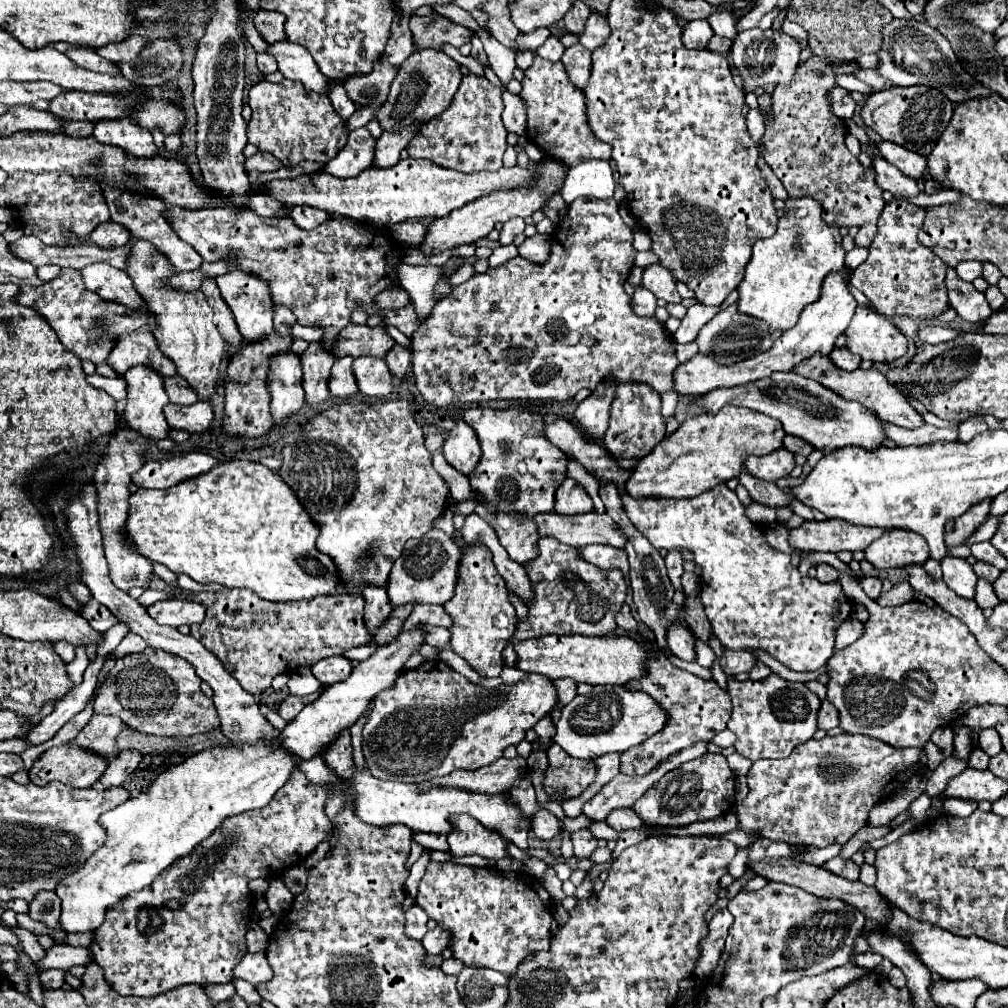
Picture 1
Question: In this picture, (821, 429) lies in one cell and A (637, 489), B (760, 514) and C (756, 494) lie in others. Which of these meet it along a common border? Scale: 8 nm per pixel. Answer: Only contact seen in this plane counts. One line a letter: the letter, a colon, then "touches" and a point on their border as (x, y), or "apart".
A: touches (751, 409)
B: apart
C: apart

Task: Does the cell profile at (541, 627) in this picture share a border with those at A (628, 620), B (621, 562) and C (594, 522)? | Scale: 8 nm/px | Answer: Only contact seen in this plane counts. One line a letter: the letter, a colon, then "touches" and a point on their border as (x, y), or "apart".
A: touches (617, 613)
B: touches (600, 567)
C: touches (560, 541)

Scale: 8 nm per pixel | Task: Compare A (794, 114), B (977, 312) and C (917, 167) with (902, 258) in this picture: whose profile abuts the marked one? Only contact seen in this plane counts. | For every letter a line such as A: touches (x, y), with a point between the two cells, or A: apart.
A: touches (876, 225)
B: touches (946, 287)
C: apart

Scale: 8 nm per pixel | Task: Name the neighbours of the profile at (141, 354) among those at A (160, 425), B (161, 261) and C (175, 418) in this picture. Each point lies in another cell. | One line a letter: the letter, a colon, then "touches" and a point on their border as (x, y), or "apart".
A: touches (146, 365)
B: touches (164, 353)
C: apart

